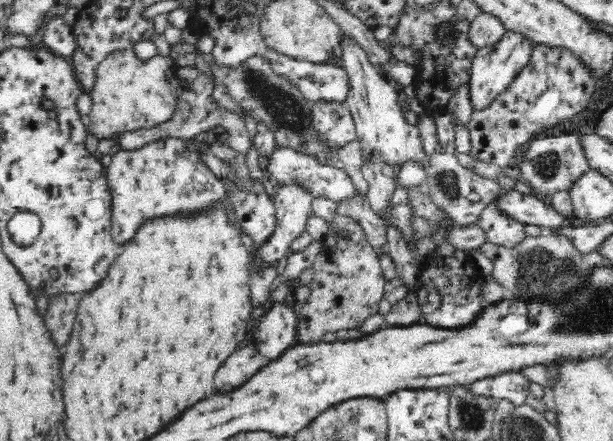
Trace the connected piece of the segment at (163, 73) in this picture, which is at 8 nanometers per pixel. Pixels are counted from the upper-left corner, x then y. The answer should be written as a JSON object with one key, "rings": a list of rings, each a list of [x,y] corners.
{"rings":[[[133,47],[111,50],[95,66],[94,86],[88,92],[91,110],[85,120],[94,142],[112,138],[120,131],[150,129],[170,120],[180,96],[187,90],[176,73],[179,67],[171,56],[157,53],[148,60],[142,60],[136,56]]]}

